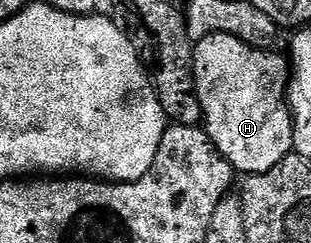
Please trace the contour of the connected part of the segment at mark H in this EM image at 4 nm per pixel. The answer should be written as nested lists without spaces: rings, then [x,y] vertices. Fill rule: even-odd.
[[[209,34],[203,40],[198,41],[193,48],[193,84],[197,89],[199,103],[203,106],[205,113],[205,128],[216,148],[223,153],[223,157],[231,163],[232,168],[239,174],[250,174],[256,176],[262,172],[273,170],[273,166],[280,164],[286,156],[292,155],[295,148],[295,121],[292,109],[289,107],[289,85],[293,79],[293,68],[286,55],[278,56],[280,53],[275,50],[264,50],[254,48],[243,40],[238,40],[233,34]]]

